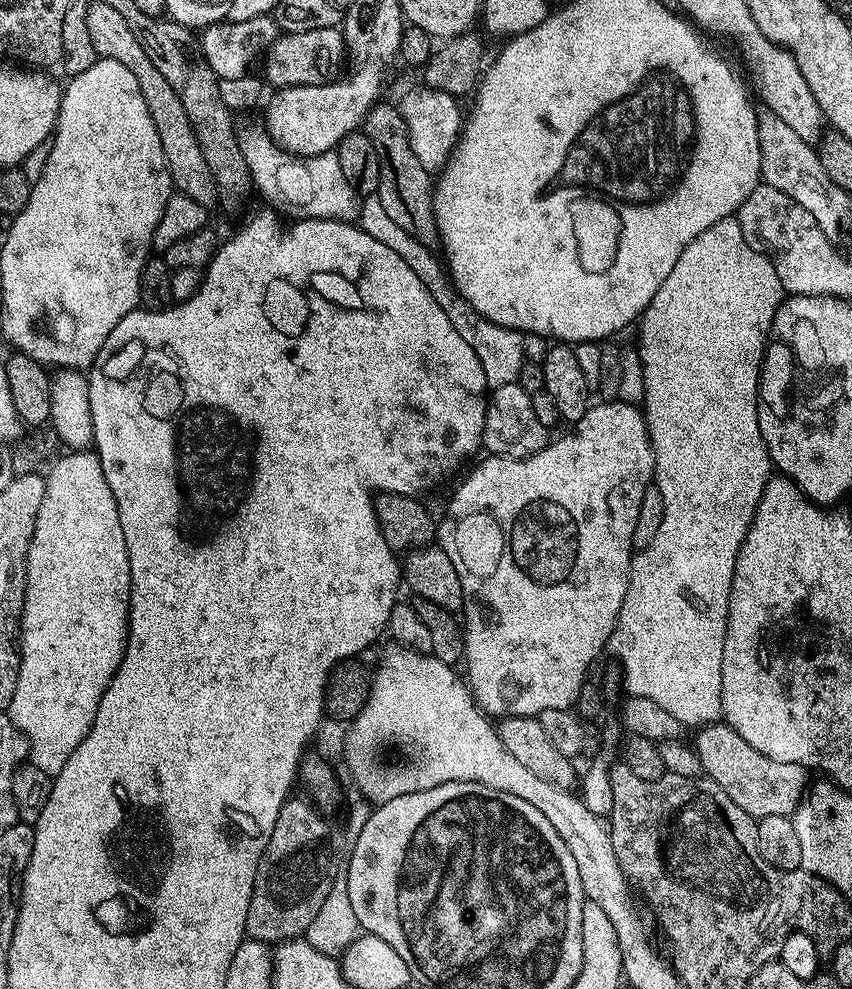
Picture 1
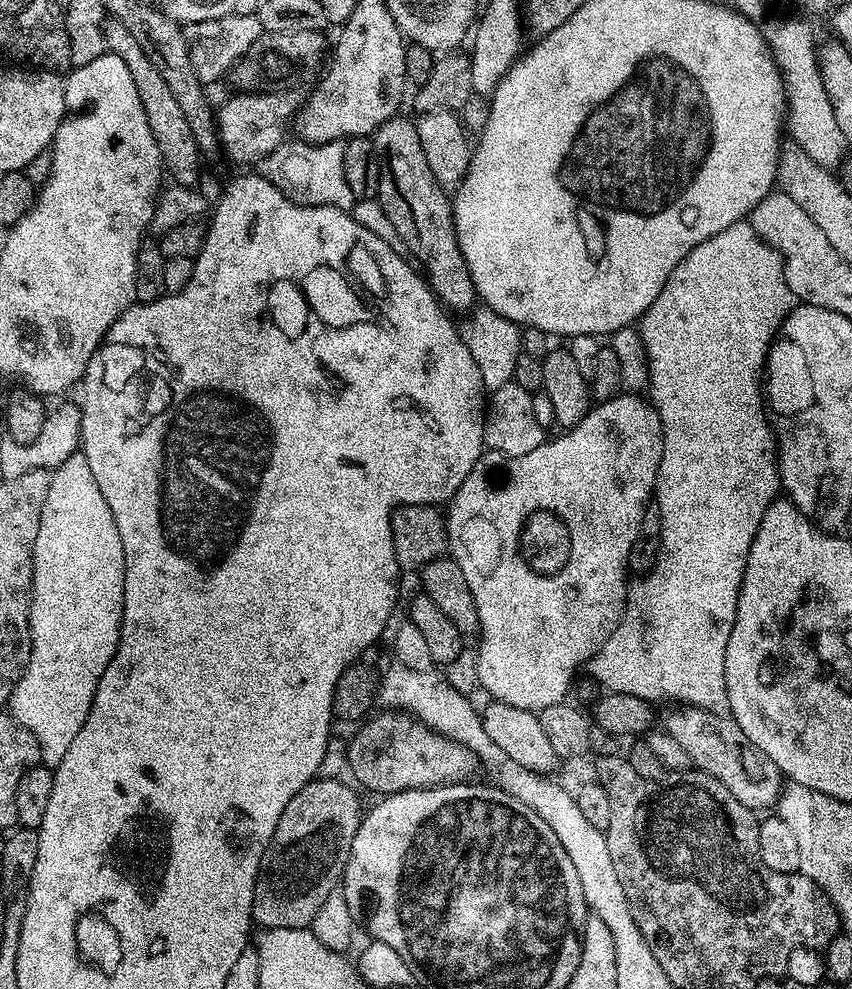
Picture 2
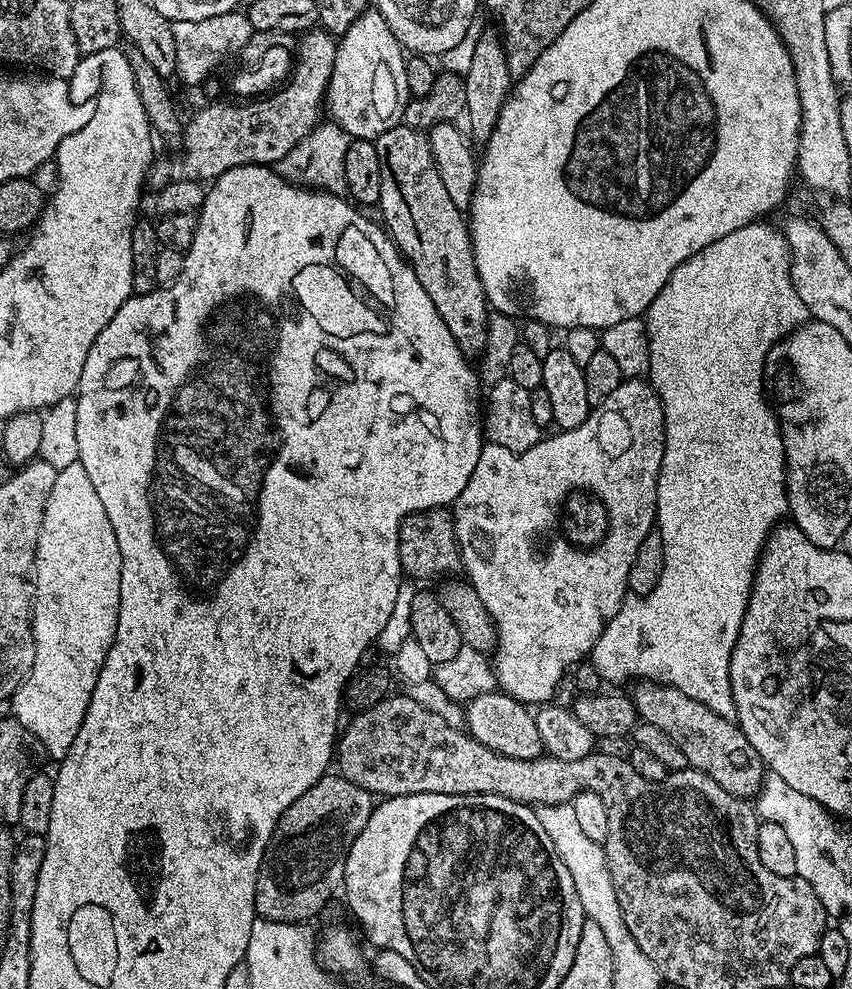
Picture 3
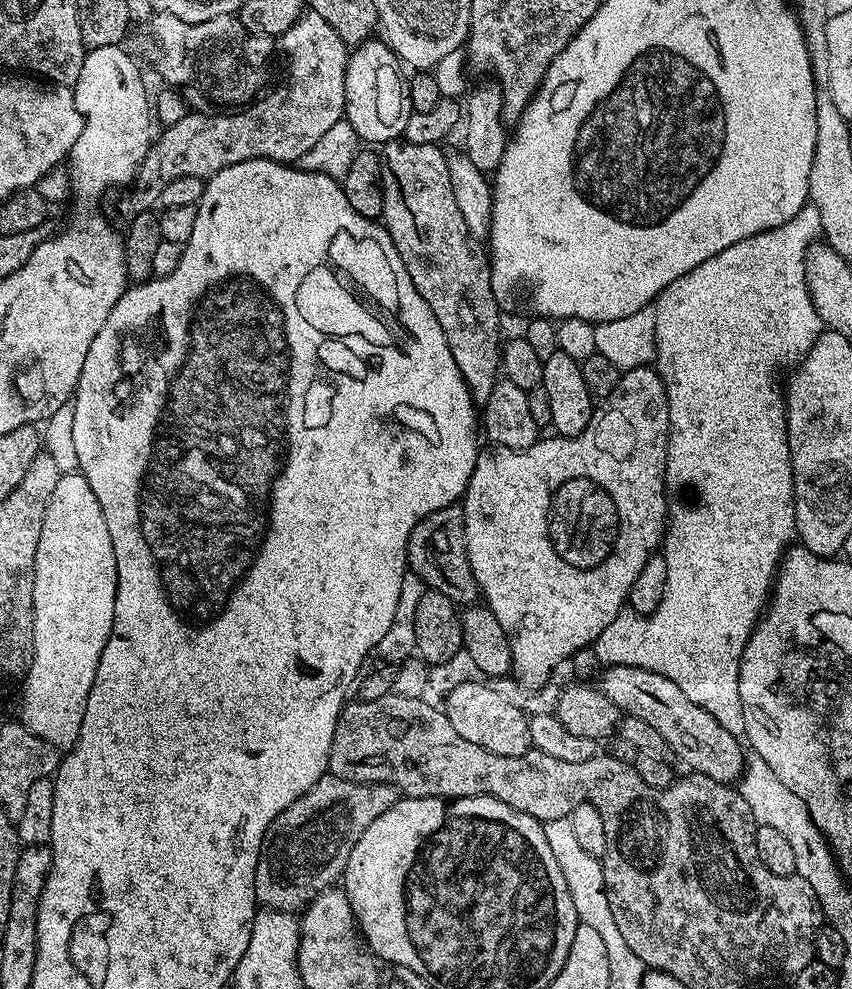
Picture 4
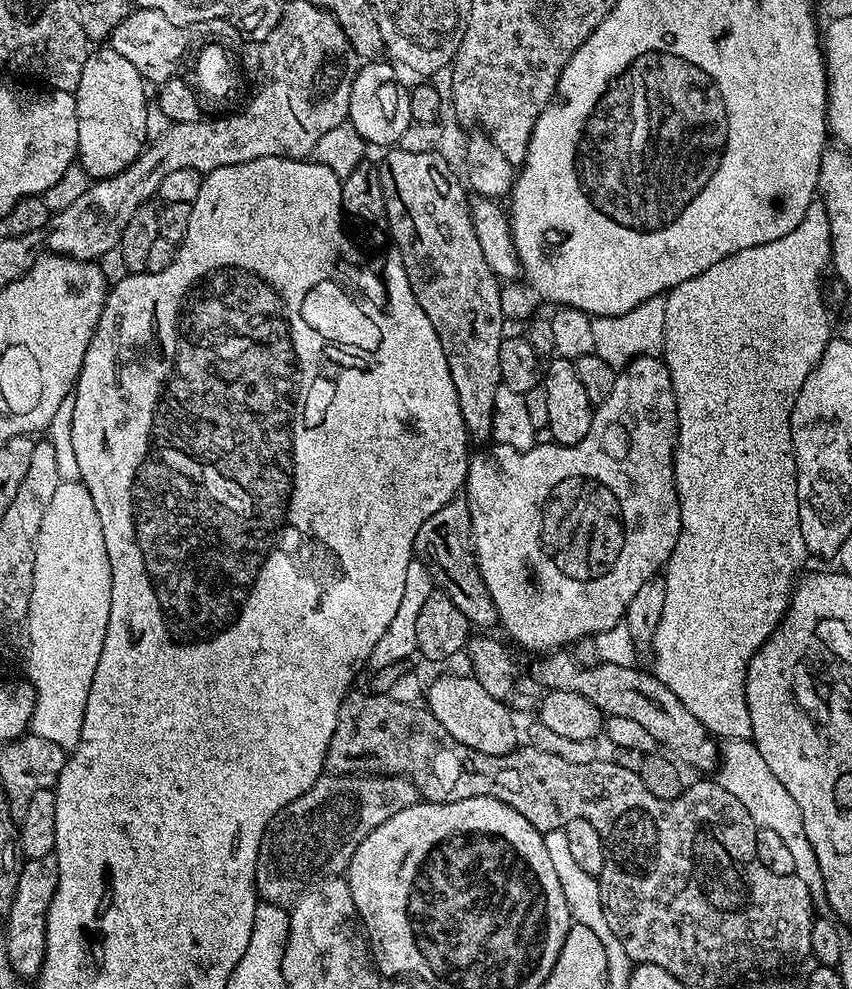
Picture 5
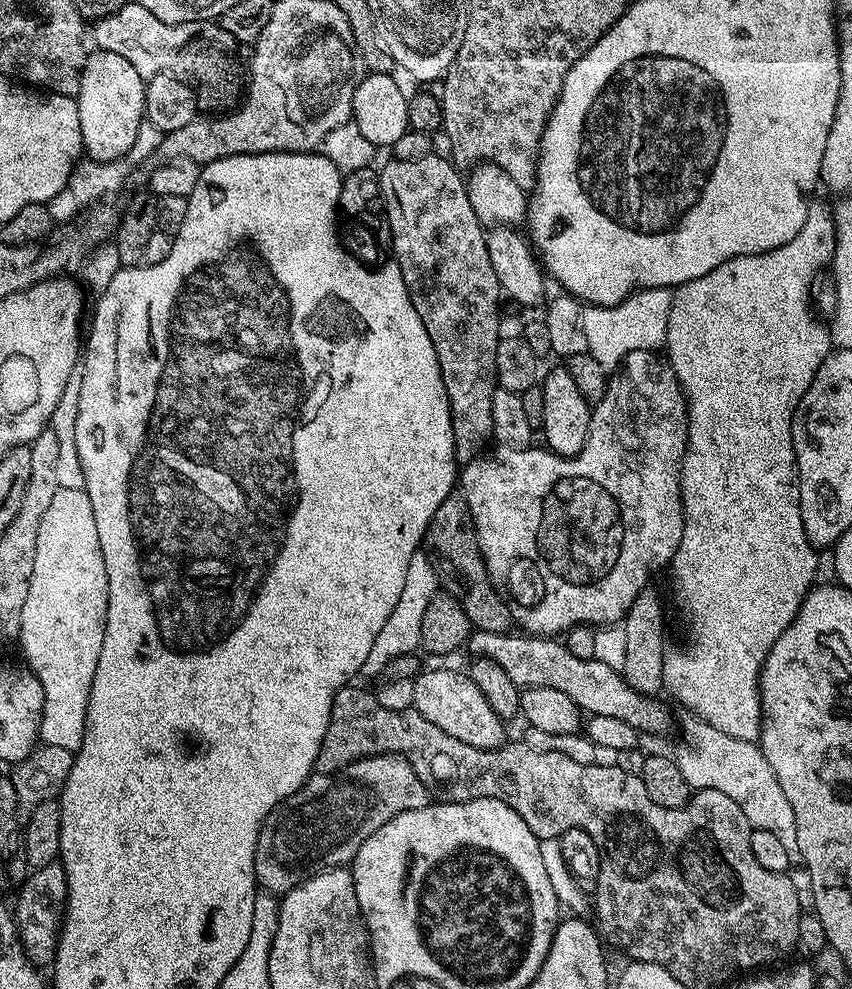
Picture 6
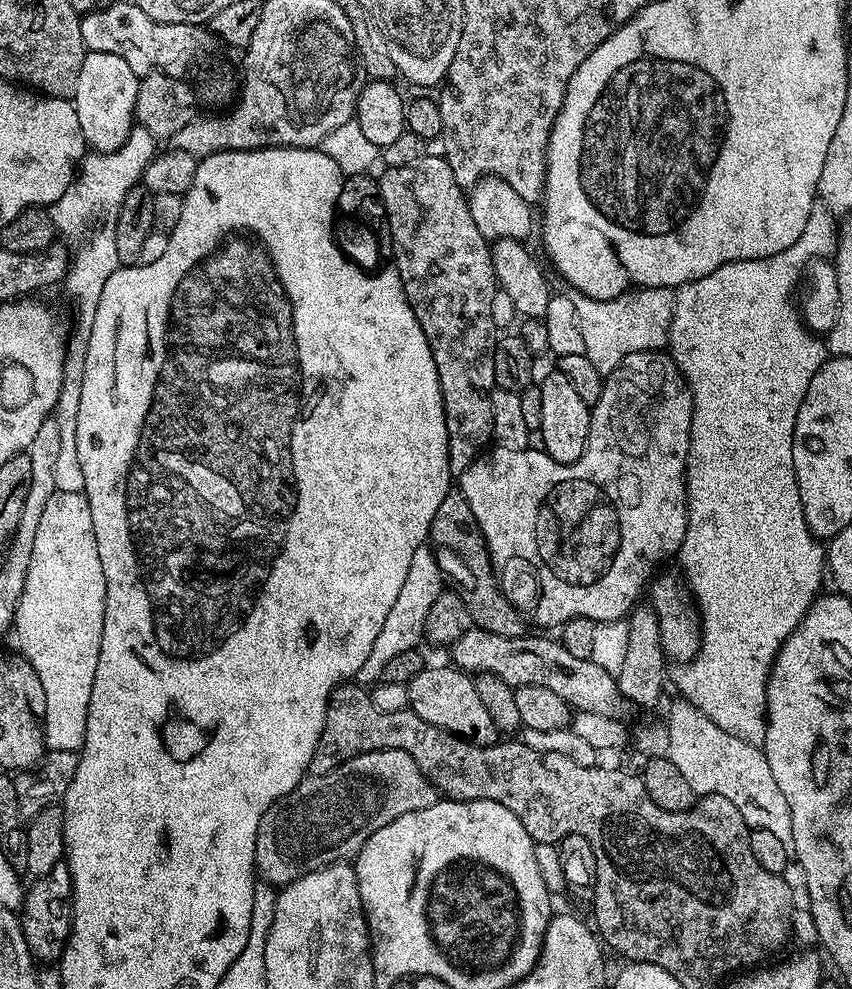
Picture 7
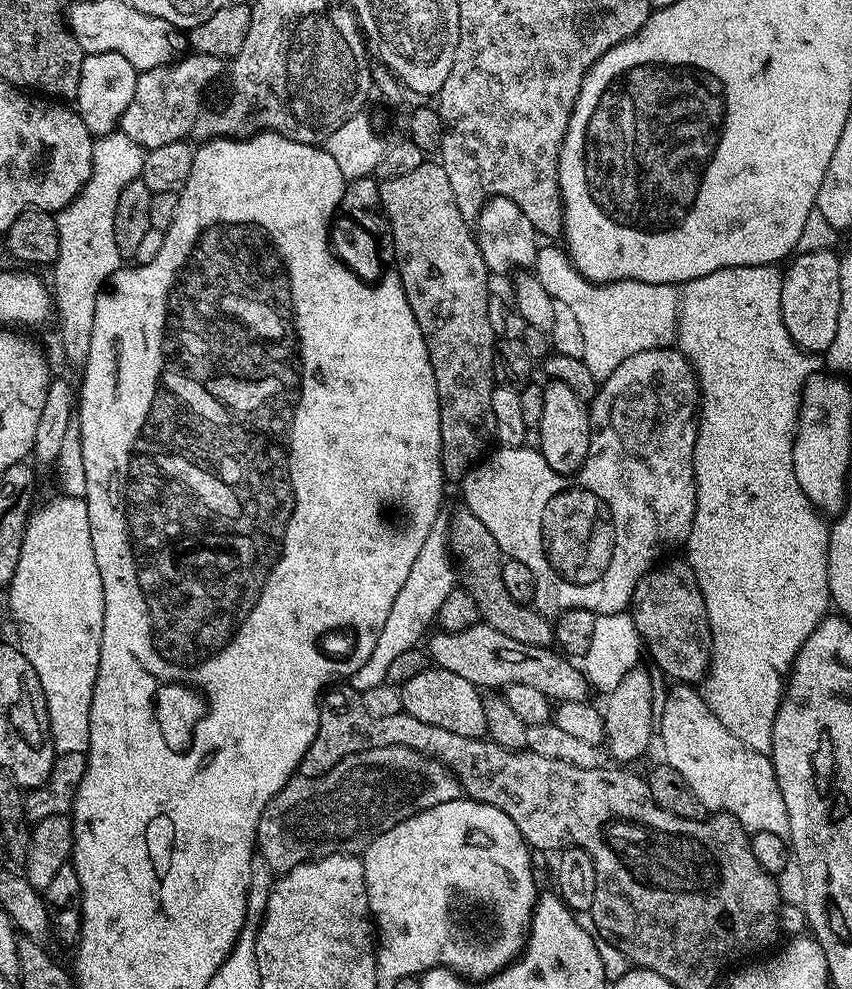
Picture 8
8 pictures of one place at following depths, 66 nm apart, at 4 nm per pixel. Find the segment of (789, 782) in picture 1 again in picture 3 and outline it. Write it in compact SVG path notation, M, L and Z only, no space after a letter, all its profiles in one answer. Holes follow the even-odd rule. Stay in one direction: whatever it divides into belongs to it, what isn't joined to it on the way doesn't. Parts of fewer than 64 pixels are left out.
M640 687L644 688L637 690L634 703L643 723L658 726L658 730L666 730L666 734L670 734L670 738L678 742L678 750L686 754L689 765L695 771L704 772L710 778L714 778L714 782L718 782L722 790L741 798L752 798L757 795L764 780L764 763L758 750L750 746L739 723L714 714L714 710L702 706L702 702L691 700L676 688Z

